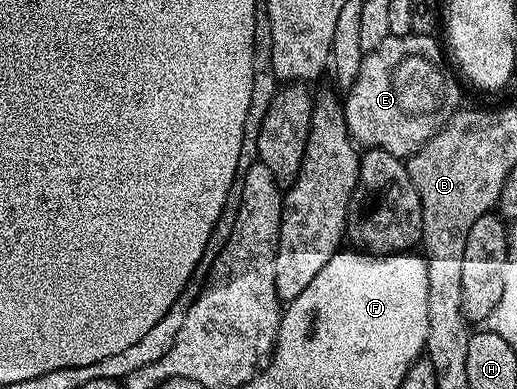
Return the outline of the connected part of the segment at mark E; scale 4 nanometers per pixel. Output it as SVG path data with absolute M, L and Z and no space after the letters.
M390 35L387 41L383 41L383 45L379 45L379 49L366 54L355 85L347 89L346 95L349 96L343 99L347 129L362 148L378 147L395 157L408 160L428 139L439 134L457 114L462 106L458 76L449 72L441 56L441 47L435 40L433 35Z

